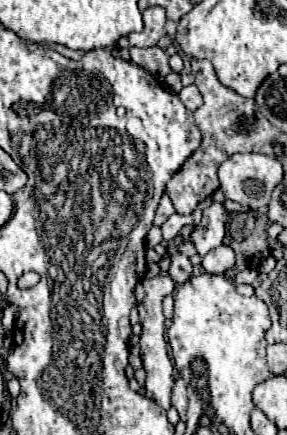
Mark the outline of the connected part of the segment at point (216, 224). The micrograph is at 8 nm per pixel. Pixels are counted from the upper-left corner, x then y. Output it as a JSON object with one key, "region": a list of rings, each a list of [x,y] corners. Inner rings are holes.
{"region":[[[212,202],[208,208],[204,208],[202,220],[200,220],[200,224],[196,224],[196,228],[192,232],[192,242],[200,256],[208,254],[212,248],[222,244],[228,216],[230,214],[222,202]]]}

